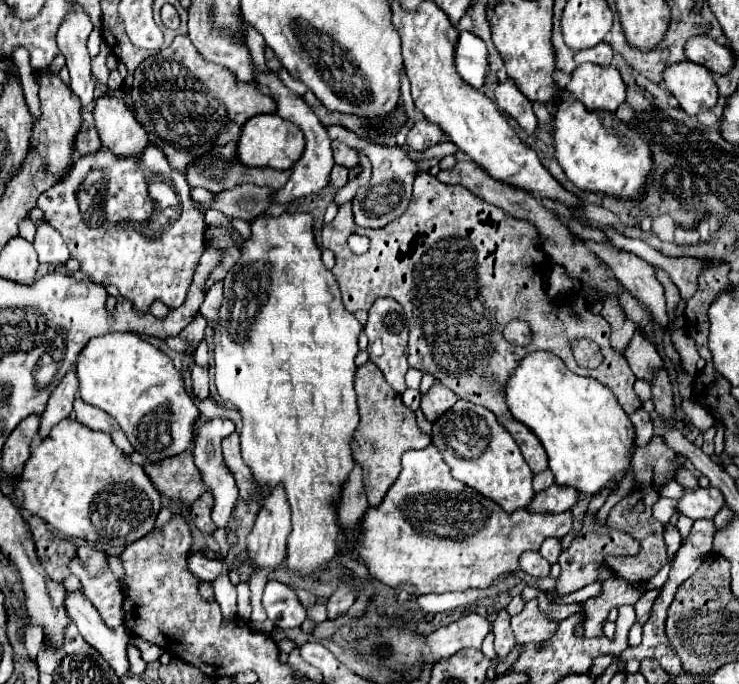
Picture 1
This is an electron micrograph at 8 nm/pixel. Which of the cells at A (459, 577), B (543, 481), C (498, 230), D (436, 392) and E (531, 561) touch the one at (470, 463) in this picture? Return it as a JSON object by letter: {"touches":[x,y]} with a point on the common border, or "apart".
{"A":{"touches":[470,486]},"B":{"touches":[532,483]},"C":{"touches":[504,427]},"D":{"touches":[446,410]},"E":"apart"}

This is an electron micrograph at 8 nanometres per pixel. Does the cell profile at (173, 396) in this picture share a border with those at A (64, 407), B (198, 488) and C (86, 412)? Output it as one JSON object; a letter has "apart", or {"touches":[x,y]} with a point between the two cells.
{"A":{"touches":[76,379]},"B":{"touches":[163,459]},"C":{"touches":[112,419]}}

